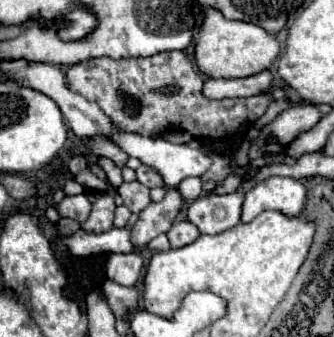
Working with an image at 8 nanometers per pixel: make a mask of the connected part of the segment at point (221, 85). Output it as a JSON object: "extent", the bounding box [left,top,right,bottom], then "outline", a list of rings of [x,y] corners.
{"extent":[204,71,272,99],"outline":[[[262,71],[252,77],[242,79],[206,79],[204,81],[204,97],[208,99],[226,99],[226,97],[252,97],[266,93],[272,85],[270,71]]]}

